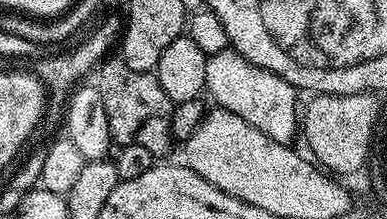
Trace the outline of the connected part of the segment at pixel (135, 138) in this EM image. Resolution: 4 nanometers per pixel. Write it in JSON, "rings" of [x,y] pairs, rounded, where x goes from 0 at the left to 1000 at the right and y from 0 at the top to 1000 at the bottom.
{"rings":[[[284,256],[251,306],[248,388],[258,420],[258,457],[269,457],[269,511],[279,511],[287,653],[307,671],[362,658],[362,676],[382,676],[382,694],[401,712],[437,694],[452,470],[442,466],[434,420],[413,402],[406,333],[331,311],[315,260]]]}

